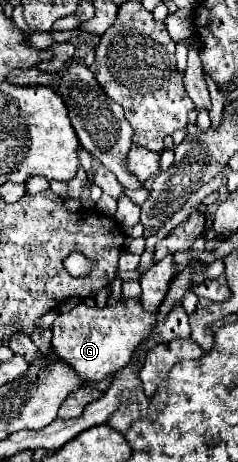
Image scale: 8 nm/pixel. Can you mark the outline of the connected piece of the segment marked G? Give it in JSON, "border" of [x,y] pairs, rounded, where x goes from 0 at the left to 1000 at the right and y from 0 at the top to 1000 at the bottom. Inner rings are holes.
{"border":[[[508,645],[475,662],[408,667],[332,654],[273,680],[248,680],[223,701],[223,753],[273,784],[290,784],[324,810],[374,823],[433,823],[458,810],[492,805],[525,784],[550,779],[567,753],[592,745],[609,723],[626,723],[626,706],[643,701],[643,680],[618,680],[584,645],[542,645],[508,654]]]}

